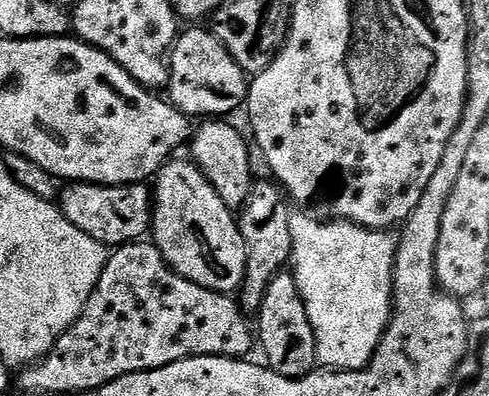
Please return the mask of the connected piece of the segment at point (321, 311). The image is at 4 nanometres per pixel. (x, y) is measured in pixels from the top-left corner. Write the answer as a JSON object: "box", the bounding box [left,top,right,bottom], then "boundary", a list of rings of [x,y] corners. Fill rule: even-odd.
{"box":[289,212,399,370],"boundary":[[[307,212],[299,213],[303,214],[292,213],[289,220],[293,236],[289,266],[297,280],[301,300],[305,300],[309,324],[313,324],[318,365],[328,370],[363,370],[375,359],[375,349],[379,347],[379,341],[391,322],[391,289],[399,239],[387,228],[371,230],[368,226],[358,226],[356,222],[324,220]]]}

